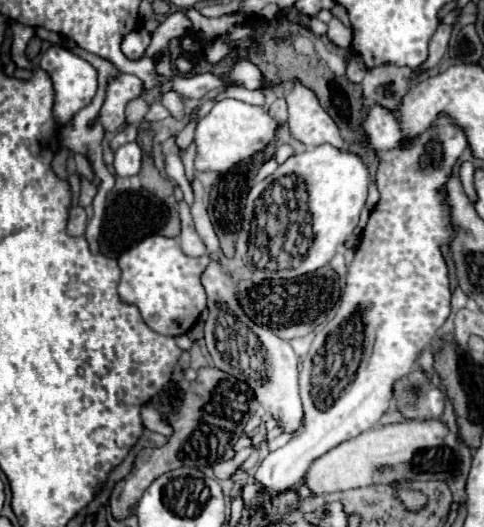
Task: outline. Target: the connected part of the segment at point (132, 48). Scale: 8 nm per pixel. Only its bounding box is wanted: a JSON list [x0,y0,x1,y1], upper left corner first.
[121,29,151,59]

